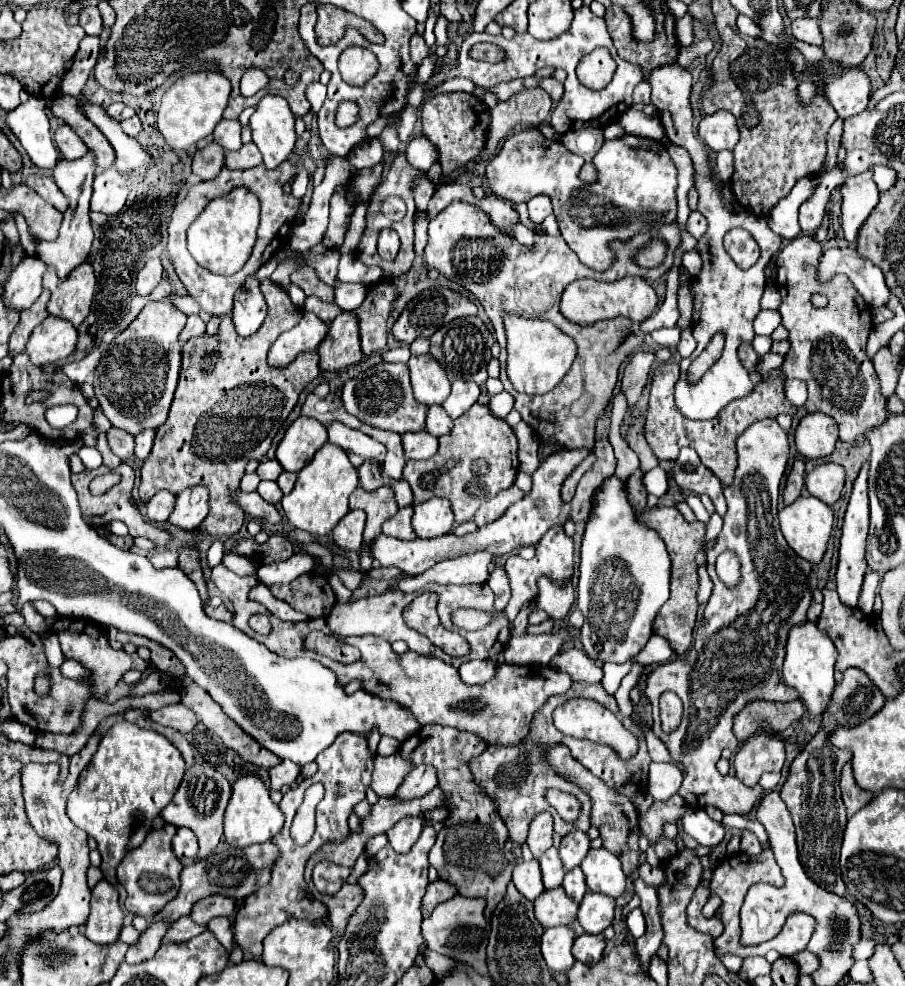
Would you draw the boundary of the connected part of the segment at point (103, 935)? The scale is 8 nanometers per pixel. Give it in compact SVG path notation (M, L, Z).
M100 880L92 888L90 906L92 910L86 922L86 938L96 944L116 942L124 918L124 912L118 904L118 890L108 880Z

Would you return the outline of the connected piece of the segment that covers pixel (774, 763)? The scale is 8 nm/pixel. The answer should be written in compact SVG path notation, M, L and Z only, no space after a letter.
M768 732L754 734L734 756L734 774L746 784L758 784L764 772L780 772L784 764L784 742Z

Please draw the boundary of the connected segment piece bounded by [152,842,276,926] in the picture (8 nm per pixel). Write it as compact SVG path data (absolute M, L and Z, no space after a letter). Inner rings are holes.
M264 842L264 844L254 844L248 846L244 850L226 850L220 854L210 854L206 858L196 858L192 862L188 862L182 870L180 876L180 890L176 894L176 898L172 902L168 902L154 918L152 922L166 922L168 926L172 926L178 918L188 916L188 912L192 910L192 906L212 894L222 894L234 900L242 900L248 894L256 892L256 888L260 888L260 884L268 882L270 876L270 868L276 860L276 846L272 842Z

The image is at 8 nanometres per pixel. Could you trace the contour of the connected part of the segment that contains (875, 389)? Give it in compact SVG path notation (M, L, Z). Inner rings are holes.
M796 236L776 256L778 290L782 304L782 326L788 330L790 352L786 354L780 370L784 378L800 378L808 384L808 412L824 412L832 416L840 430L840 440L856 442L868 428L882 424L888 416L886 398L880 394L878 376L872 360L866 354L866 340L872 330L872 308L856 292L846 276L834 276L828 286L816 286L814 264L822 246L812 236ZM786 276L786 282L782 282ZM814 294L826 294L828 304L816 308L812 304Z

